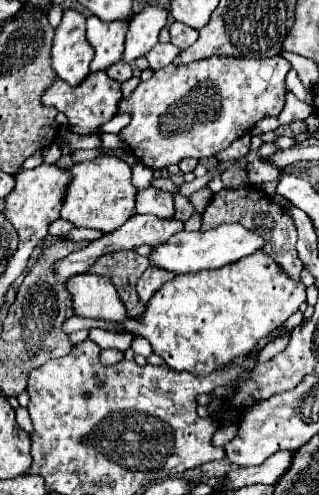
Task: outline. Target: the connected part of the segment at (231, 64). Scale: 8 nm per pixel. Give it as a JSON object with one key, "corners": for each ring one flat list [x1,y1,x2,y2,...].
{"corners":[[212,56,192,64,170,64,148,82,140,82,130,98,122,98,118,112,132,114,132,122,120,132,138,162,158,170,178,164,182,158,210,158,228,148,236,138,264,116,278,116,286,100,286,74,292,66,280,58,242,60]]}

